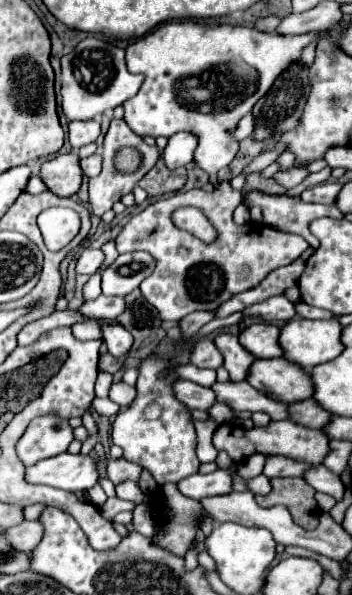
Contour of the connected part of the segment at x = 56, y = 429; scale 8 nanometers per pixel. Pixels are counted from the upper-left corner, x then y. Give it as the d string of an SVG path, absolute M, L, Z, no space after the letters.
M40 415L32 419L26 433L18 441L16 449L24 465L38 463L42 459L66 452L74 439L74 429L68 419L58 415Z

